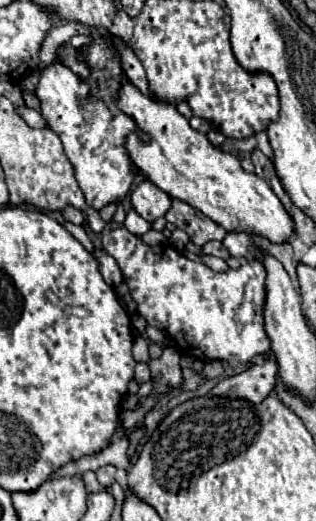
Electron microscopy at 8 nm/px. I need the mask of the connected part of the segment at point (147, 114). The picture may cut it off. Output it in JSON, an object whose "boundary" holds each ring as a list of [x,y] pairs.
{"boundary":[[[127,82],[119,90],[117,106],[125,114],[133,116],[139,128],[151,136],[149,144],[143,144],[137,134],[127,136],[127,150],[135,166],[171,198],[183,200],[213,222],[221,224],[229,232],[223,238],[223,246],[229,250],[229,254],[255,254],[257,250],[249,234],[263,236],[273,244],[289,242],[289,238],[295,234],[295,222],[271,186],[267,186],[267,182],[259,176],[245,172],[237,156],[223,152],[221,148],[213,146],[205,134],[193,130],[189,126],[189,120],[179,114],[173,104],[155,102],[143,96],[131,82]]]}

